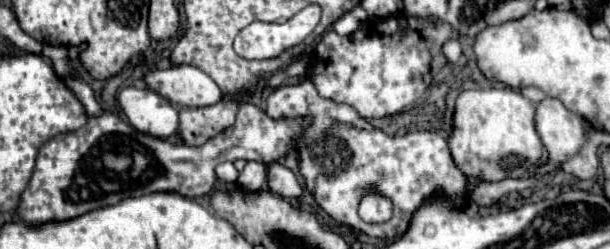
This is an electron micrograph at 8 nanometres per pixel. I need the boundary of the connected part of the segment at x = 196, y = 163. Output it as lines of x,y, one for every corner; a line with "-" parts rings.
245,102
245,104
241,104
241,108
237,112
237,122
231,128
223,130
221,134
211,138
207,144
203,144
199,148
191,148
191,146
185,146
179,142
143,134
143,132
135,130
131,124
123,122
119,116
105,112
99,118
89,118
87,124
81,126
79,130
53,136
49,142
45,142
39,148
33,176
31,176
27,188
23,190
19,206
17,206
17,216
21,222
25,222
29,226
41,226
47,222
65,222
65,220
79,218
91,210
117,204
129,196
143,196
143,194
151,194
151,192
177,192
177,194
183,194
189,198
203,196
203,194
209,194
215,186
215,166
217,164
225,162
225,160
237,160
237,158
255,160
255,162
275,162
287,152
289,144
295,146
297,134
307,124
309,124
307,118
271,120
261,108

